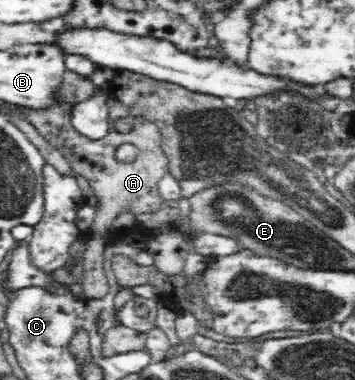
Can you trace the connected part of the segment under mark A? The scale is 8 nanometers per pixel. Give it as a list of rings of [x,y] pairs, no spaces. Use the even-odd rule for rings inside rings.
[[[67,70],[62,85],[58,89],[58,98],[62,96],[62,103],[54,107],[46,107],[42,111],[20,106],[24,116],[55,149],[62,153],[76,175],[82,175],[89,181],[98,203],[95,207],[96,216],[89,228],[90,240],[86,242],[86,249],[81,261],[83,278],[81,287],[84,295],[90,299],[103,298],[109,292],[109,281],[105,273],[105,247],[108,235],[116,229],[113,227],[114,219],[123,212],[132,212],[134,215],[158,212],[164,200],[158,193],[158,181],[166,175],[166,151],[162,150],[162,133],[158,127],[144,117],[135,117],[133,130],[130,133],[116,133],[112,126],[109,134],[103,139],[90,140],[84,138],[71,124],[73,108],[95,95],[99,85],[94,85],[84,75]],[[130,143],[138,148],[137,158],[133,162],[120,162],[114,158],[115,152],[122,144]]]

